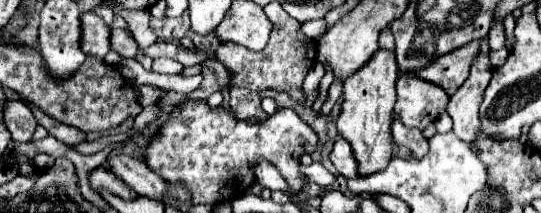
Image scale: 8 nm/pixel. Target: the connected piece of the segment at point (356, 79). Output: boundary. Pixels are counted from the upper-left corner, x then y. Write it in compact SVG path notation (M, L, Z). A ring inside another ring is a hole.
M380 48L364 64L364 68L356 70L344 80L344 104L336 126L338 132L352 144L352 150L356 152L356 160L360 164L360 176L384 170L392 158L394 144L390 136L390 124L396 102L396 78L398 78L398 64L394 58L394 50Z

